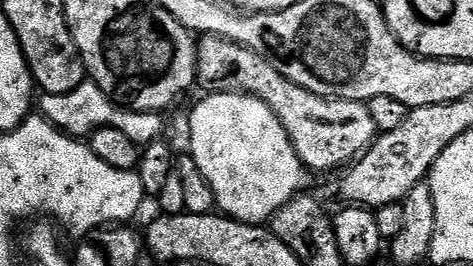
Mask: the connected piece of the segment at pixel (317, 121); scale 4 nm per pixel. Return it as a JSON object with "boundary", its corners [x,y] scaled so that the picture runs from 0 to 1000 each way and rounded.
{"boundary":[[[431,124],[419,143],[412,271],[419,331],[438,335],[429,342],[440,353],[524,350],[562,387],[603,477],[636,613],[651,639],[723,639],[757,605],[797,511],[793,440],[770,383],[704,380],[696,365],[672,365],[645,342],[645,327],[603,297],[603,282],[594,282],[577,237],[543,207],[543,192],[482,139]]]}

